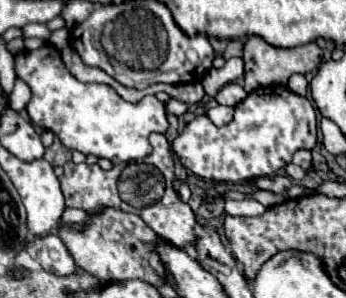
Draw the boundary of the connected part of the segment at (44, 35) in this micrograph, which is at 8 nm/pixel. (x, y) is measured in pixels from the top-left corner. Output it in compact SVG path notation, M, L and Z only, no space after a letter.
M29 23L29 25L25 25L23 29L23 39L29 39L29 37L41 37L41 39L49 39L49 29L47 29L47 25L43 25L43 23Z

